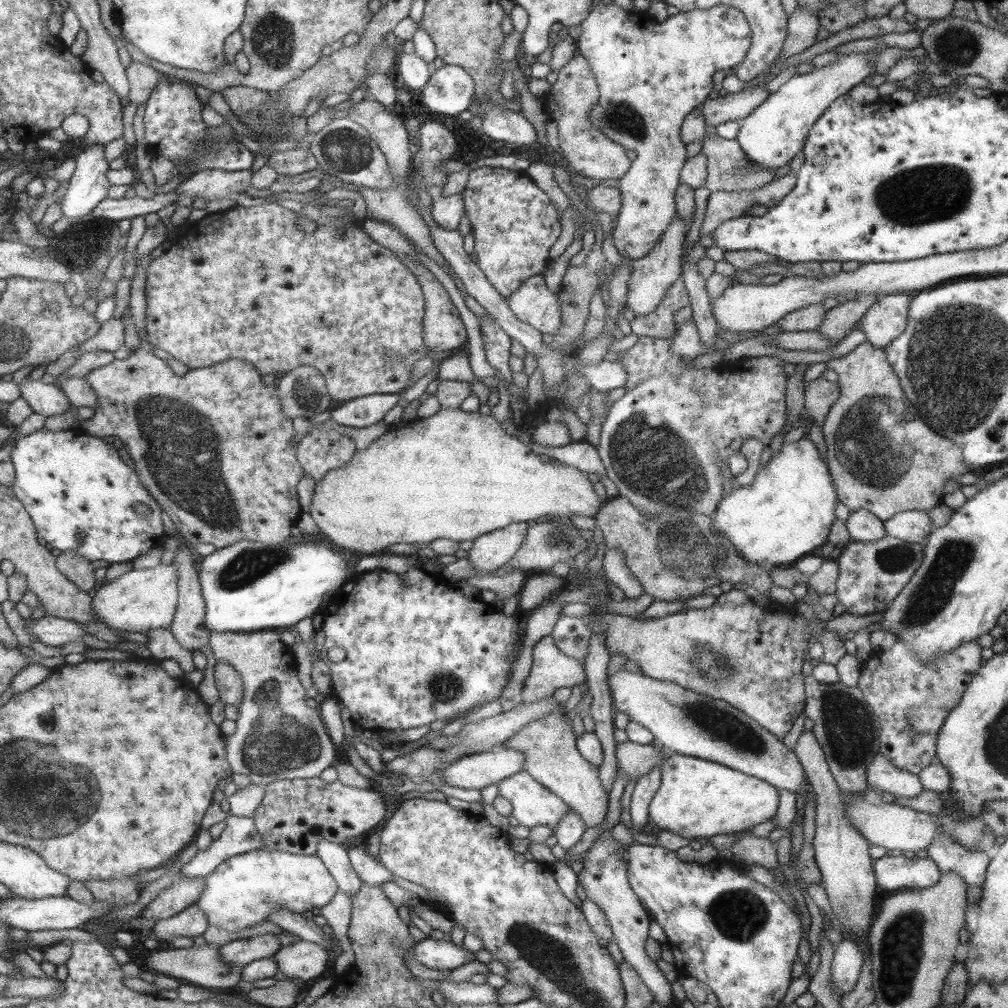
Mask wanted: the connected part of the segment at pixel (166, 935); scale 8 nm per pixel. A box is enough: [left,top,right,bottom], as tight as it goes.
[151,904,207,946]

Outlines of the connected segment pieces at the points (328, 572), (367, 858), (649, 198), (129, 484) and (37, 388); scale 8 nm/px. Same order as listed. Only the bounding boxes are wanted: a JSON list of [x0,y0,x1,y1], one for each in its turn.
[[198,536,356,633],[350,841,392,886],[576,2,751,259],[10,426,165,564],[20,376,71,418]]

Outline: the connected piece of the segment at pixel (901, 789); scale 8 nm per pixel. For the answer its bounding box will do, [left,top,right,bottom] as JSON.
[865,753,923,798]

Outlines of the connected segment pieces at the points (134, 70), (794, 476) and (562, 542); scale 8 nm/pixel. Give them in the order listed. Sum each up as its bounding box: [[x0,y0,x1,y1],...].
[[124,61,159,106],[710,437,837,570],[492,518,587,576]]

